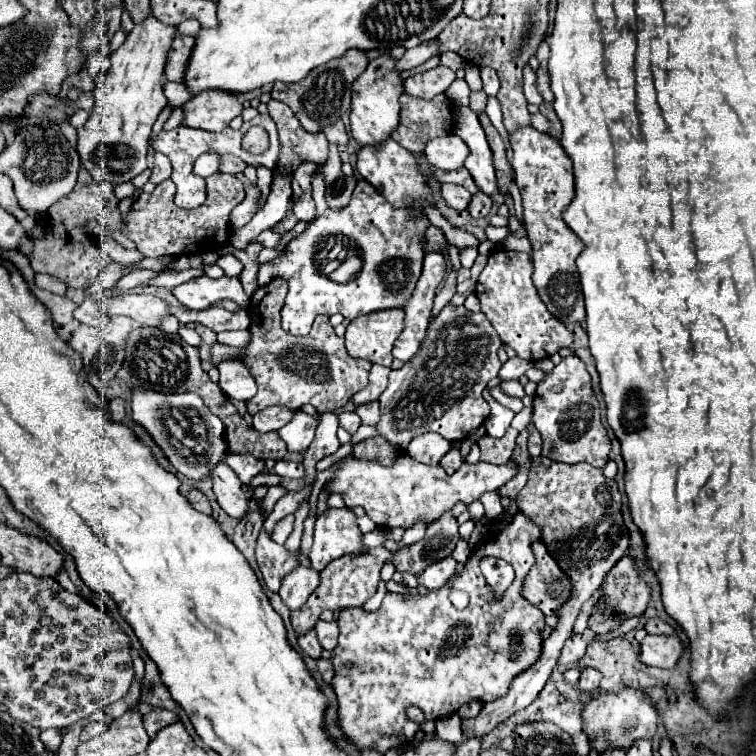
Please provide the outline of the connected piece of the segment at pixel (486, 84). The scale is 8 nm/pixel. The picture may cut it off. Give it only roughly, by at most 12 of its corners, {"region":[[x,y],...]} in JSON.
{"region":[[480,68],[482,90],[496,96],[500,81],[494,70]]}

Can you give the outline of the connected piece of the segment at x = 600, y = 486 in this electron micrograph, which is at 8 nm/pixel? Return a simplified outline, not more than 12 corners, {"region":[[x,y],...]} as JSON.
{"region":[[532,458],[516,504],[574,590],[538,662],[462,732],[536,700],[582,604],[628,550],[618,484]]}

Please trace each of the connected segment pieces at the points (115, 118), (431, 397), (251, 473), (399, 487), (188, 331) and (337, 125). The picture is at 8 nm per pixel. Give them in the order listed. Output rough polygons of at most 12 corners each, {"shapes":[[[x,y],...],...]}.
{"shapes":[[[136,24],[96,82],[82,166],[116,186],[146,170],[176,32]],[[446,304],[390,372],[378,434],[396,450],[482,426],[502,342]],[[228,454],[224,462],[244,484],[264,470],[252,454]],[[340,460],[324,484],[378,528],[436,522],[516,472],[514,462],[392,466]],[[180,326],[178,334],[192,346],[202,344],[198,332]],[[344,122],[326,126],[328,142],[346,146],[350,140]]]}

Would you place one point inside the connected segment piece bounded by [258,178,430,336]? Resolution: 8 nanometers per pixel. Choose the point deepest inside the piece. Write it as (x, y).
(390, 242)

